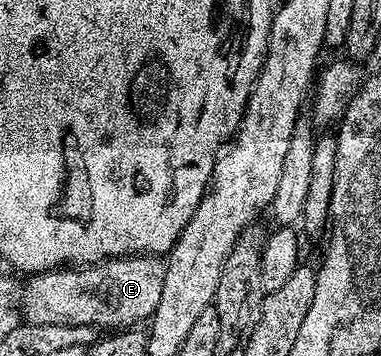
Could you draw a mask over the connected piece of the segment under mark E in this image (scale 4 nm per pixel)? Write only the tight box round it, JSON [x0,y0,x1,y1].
[20,255,165,329]

